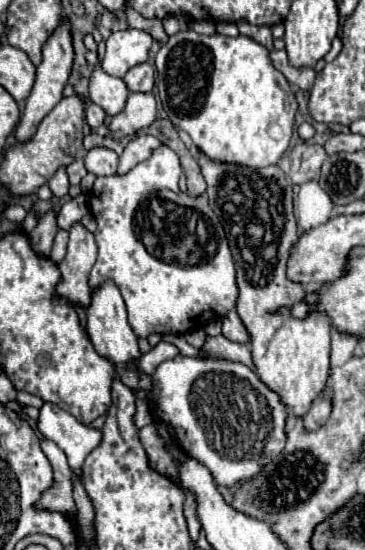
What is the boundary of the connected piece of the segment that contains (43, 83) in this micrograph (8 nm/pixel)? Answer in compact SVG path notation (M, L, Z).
M63 17L61 25L49 35L47 43L43 45L43 61L41 65L37 67L37 77L35 77L35 85L31 89L31 95L27 97L27 105L25 105L25 111L23 111L23 117L17 125L17 141L27 141L33 137L37 125L43 121L43 117L61 101L61 93L63 93L63 87L69 79L69 73L71 73L71 65L73 65L73 57L75 57L75 51L73 51L73 37L71 37L71 21L69 17Z

